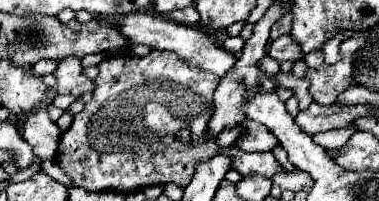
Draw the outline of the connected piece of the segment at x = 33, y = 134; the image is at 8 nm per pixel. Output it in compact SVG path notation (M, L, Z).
M38 107L26 115L26 121L22 123L22 137L26 143L32 145L34 155L44 159L52 159L58 149L60 129L56 123L46 115L44 107Z

